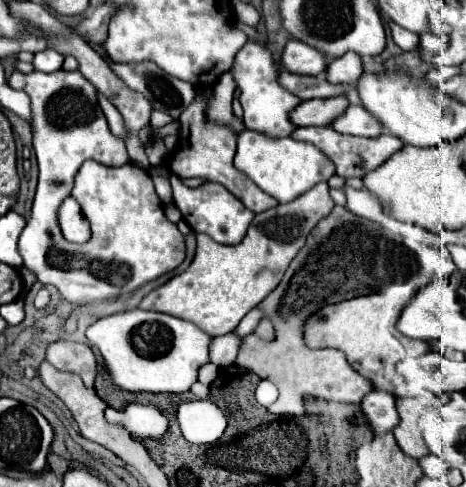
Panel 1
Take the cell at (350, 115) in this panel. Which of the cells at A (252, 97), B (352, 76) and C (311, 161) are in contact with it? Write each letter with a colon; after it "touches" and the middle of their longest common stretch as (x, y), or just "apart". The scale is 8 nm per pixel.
A: apart
B: apart
C: apart

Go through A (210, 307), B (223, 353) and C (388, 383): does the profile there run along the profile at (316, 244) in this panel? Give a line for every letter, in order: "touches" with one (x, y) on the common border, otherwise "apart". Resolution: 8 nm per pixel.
A: touches (294, 256)
B: touches (238, 351)
C: touches (333, 348)

